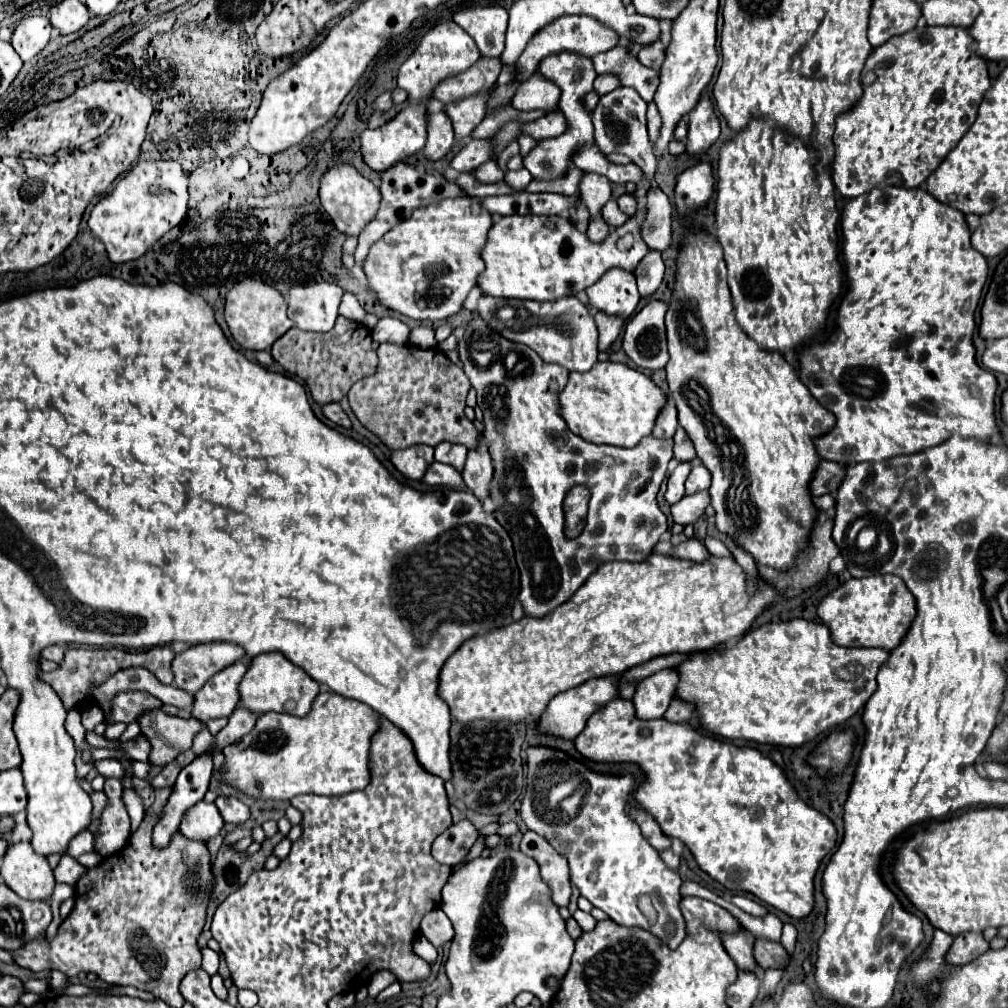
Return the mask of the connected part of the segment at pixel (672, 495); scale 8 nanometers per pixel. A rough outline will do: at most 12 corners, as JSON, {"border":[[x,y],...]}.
{"border":[[679,463],[669,475],[665,501],[669,505],[685,495],[691,463]]}

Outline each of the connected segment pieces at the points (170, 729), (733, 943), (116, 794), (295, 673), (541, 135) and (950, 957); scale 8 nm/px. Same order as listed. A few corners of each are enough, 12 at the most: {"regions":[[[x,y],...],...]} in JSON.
{"regions":[[[153,709],[139,719],[151,763],[171,763],[203,729]],[[747,929],[723,939],[737,967],[755,973],[755,937]],[[107,779],[109,805],[95,833],[107,857],[127,843],[131,823],[121,801],[121,781]],[[261,653],[239,685],[253,715],[303,717],[319,693],[281,653]],[[561,111],[521,125],[519,135],[559,137],[567,123]],[[961,933],[945,963],[961,967],[975,961],[989,943],[981,933]]]}

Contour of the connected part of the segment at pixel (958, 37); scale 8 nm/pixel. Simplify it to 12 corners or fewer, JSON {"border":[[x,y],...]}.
{"border":[[969,29],[871,51],[837,117],[843,197],[919,187],[991,87]]}

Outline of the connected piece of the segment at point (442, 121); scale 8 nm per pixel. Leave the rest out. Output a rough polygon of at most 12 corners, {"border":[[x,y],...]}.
{"border":[[445,111],[429,115],[423,149],[431,161],[451,151],[455,131]]}

